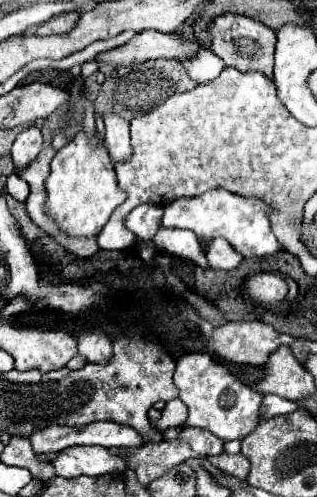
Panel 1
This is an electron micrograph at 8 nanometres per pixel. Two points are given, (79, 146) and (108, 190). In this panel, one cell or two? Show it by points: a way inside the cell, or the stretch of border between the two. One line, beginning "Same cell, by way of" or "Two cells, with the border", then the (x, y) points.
Same cell, by way of (89, 173)

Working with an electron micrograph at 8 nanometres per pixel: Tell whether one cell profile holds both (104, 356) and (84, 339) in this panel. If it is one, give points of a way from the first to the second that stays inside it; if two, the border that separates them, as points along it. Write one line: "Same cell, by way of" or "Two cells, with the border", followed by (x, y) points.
Same cell, by way of (97, 355)

